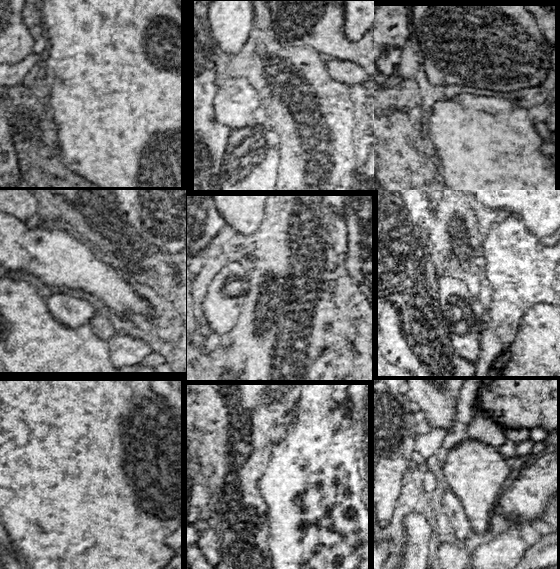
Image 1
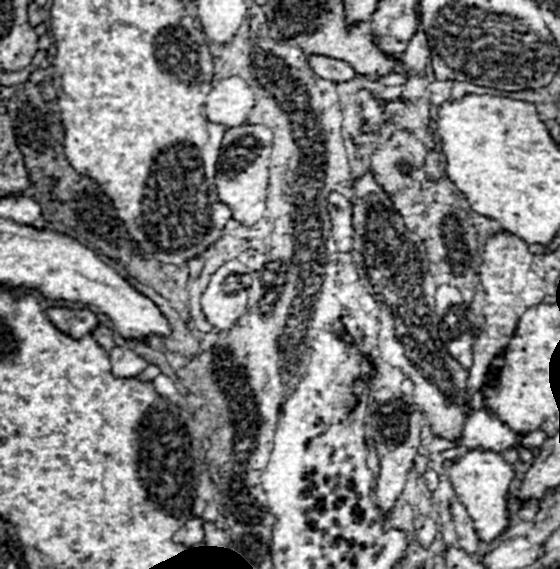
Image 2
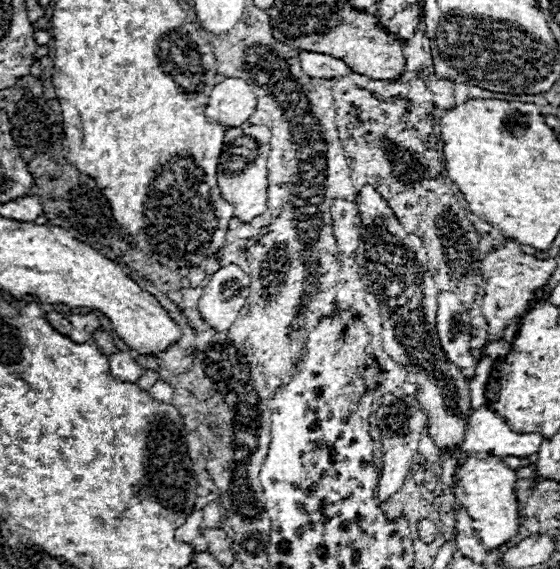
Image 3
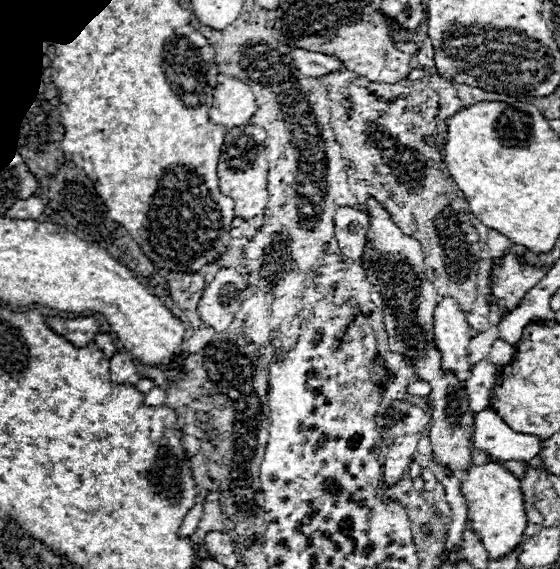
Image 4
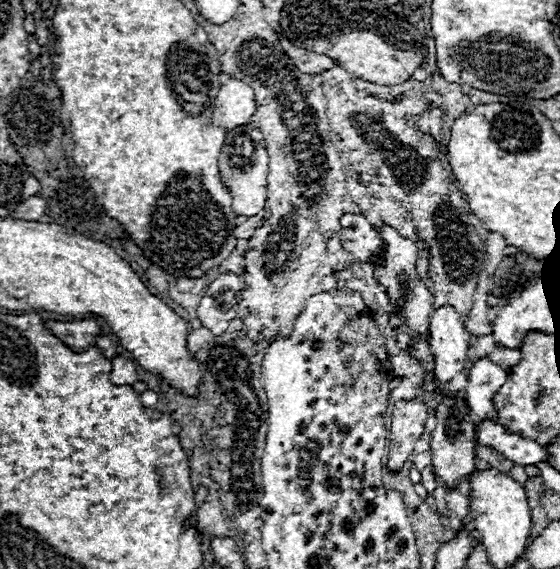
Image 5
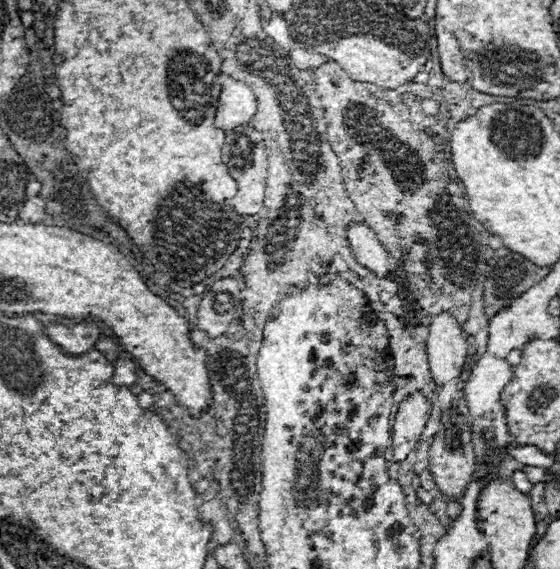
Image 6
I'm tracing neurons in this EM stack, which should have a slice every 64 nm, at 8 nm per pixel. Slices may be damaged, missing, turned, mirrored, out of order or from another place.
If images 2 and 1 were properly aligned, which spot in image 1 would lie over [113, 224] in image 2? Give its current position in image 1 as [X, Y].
[112, 217]

